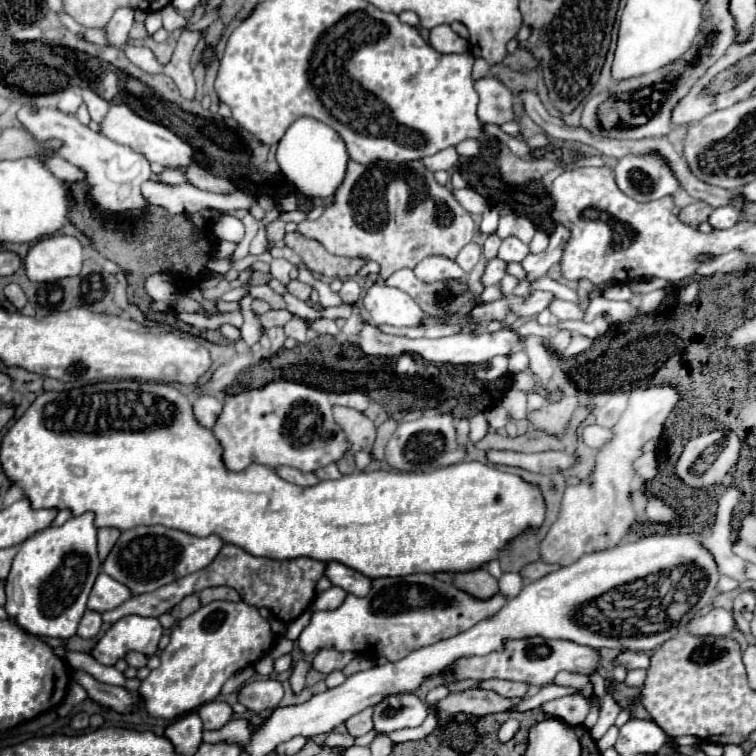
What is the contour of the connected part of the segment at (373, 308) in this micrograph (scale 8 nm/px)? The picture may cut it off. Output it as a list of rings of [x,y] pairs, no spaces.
[[[374,284],[364,296],[364,308],[376,324],[418,326],[424,318],[420,306],[402,290]]]

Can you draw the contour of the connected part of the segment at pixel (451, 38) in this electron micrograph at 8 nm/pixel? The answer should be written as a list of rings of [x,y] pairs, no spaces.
[[[436,26],[430,30],[430,46],[440,54],[462,54],[468,52],[468,42],[452,32],[450,26]]]

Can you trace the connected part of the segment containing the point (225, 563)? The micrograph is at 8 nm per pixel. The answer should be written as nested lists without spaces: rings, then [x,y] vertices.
[[[224,544],[218,556],[204,568],[194,574],[188,574],[184,578],[174,580],[172,584],[166,584],[150,594],[140,594],[134,598],[128,598],[124,604],[116,606],[114,610],[108,610],[102,614],[102,620],[108,624],[114,624],[116,620],[138,614],[138,616],[162,616],[164,612],[172,610],[184,596],[202,592],[210,586],[230,586],[234,588],[246,604],[268,608],[280,622],[290,624],[296,620],[314,600],[316,596],[316,582],[324,576],[326,562],[314,560],[314,558],[292,558],[292,560],[270,560],[270,558],[258,558],[248,552],[244,552],[238,546]]]

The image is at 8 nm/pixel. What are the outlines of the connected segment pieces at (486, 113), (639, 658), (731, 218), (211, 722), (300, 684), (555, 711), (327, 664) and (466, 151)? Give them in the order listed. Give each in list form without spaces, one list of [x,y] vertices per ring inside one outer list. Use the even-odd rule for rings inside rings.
[[[486,76],[474,82],[474,88],[480,96],[478,102],[478,120],[488,124],[504,124],[512,120],[512,94],[510,90],[496,80],[494,76]]]
[[[622,652],[616,658],[616,664],[626,666],[628,670],[636,670],[636,668],[648,668],[650,666],[650,656],[648,654],[634,654],[634,652]]]
[[[720,206],[716,208],[712,214],[710,214],[710,224],[716,228],[716,230],[722,230],[722,228],[730,228],[734,226],[736,222],[740,220],[740,210],[736,206]]]
[[[214,700],[214,702],[208,702],[206,706],[200,706],[198,714],[204,722],[204,730],[220,730],[224,724],[230,722],[234,712],[230,704]]]
[[[296,662],[292,670],[294,672],[292,672],[292,678],[290,678],[290,688],[292,688],[294,694],[300,694],[304,690],[304,680],[306,680],[310,666],[306,662]]]
[[[574,694],[574,696],[564,696],[564,698],[544,702],[540,706],[540,710],[550,718],[558,718],[558,720],[566,722],[568,726],[580,726],[590,710],[590,704],[592,704],[592,700],[586,700],[578,694]]]
[[[324,648],[314,656],[314,670],[330,674],[334,670],[342,670],[354,658],[352,652],[338,652],[334,648]]]
[[[468,138],[468,140],[462,140],[462,142],[456,146],[456,150],[458,150],[460,156],[474,156],[474,154],[478,154],[478,150],[480,150],[480,142]]]

